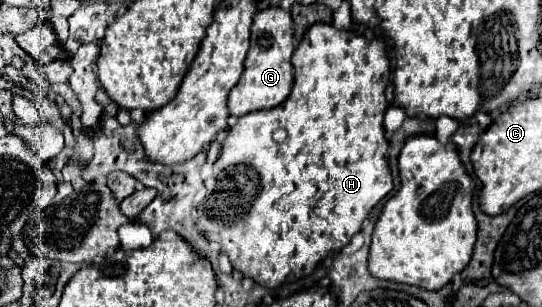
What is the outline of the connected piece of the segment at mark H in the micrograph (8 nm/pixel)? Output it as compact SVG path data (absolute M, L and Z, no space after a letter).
M317 22L307 30L293 54L295 82L289 98L277 108L241 116L227 132L223 150L213 164L213 174L205 180L211 196L201 204L197 230L209 242L217 242L233 268L245 278L265 288L277 288L285 280L308 278L329 254L351 242L373 206L391 192L393 180L385 160L389 144L383 130L389 72L385 42L369 42L351 30L337 30L331 24Z

